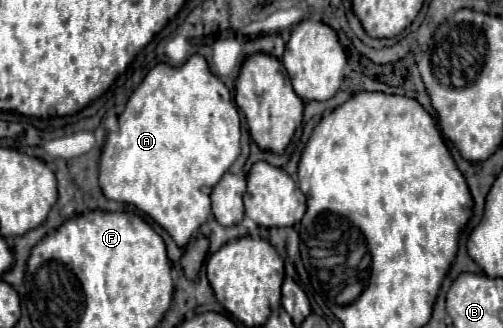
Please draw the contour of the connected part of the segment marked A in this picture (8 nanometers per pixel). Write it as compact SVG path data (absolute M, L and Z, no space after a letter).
M193 54L179 68L157 64L127 100L125 110L119 116L119 128L107 134L99 166L99 186L109 200L137 206L161 224L177 246L185 246L211 214L209 190L239 156L239 126L239 112L231 102L229 90L215 74L211 74L203 56Z

